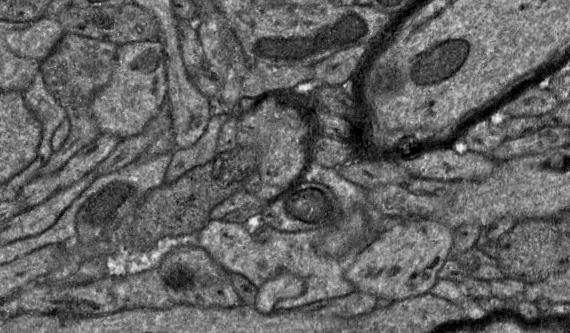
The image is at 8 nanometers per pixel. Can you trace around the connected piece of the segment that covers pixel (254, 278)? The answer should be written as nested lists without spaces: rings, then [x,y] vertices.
[[[209,220],[198,233],[198,246],[229,273],[245,276],[257,288],[281,272],[290,272],[301,277],[306,285],[305,291],[298,297],[279,301],[274,312],[298,311],[313,302],[342,297],[356,291],[355,286],[344,277],[344,272],[364,248],[356,245],[341,258],[319,255],[317,245],[325,231],[326,229],[315,229],[287,232],[274,229],[266,241],[258,242],[244,224]]]

